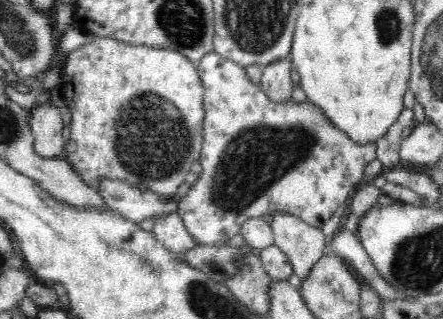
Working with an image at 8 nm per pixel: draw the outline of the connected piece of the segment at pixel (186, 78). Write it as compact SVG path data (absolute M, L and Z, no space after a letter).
M95 36L92 42L87 42L66 55L66 62L61 73L62 82L59 85L59 93L65 106L71 111L71 124L69 125L71 137L65 143L64 157L82 177L82 180L96 190L99 189L101 179L112 179L113 181L127 181L142 190L149 190L164 197L175 195L179 185L185 181L187 173L197 167L202 151L206 92L198 75L197 64L175 50L135 46L113 38Z

